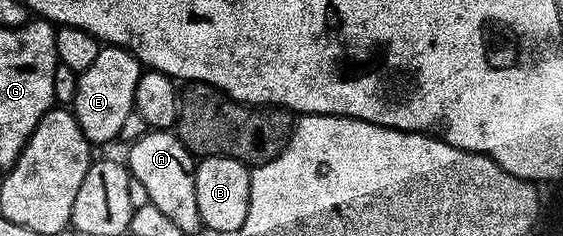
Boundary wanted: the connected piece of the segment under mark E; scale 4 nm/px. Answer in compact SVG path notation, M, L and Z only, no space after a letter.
M103 45L95 62L77 75L72 113L84 136L92 144L115 141L120 127L129 114L134 113L134 93L144 67L123 46Z

